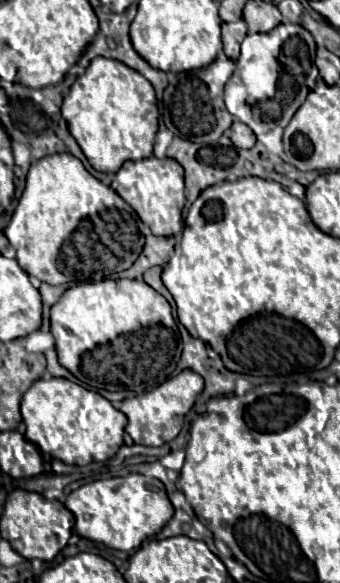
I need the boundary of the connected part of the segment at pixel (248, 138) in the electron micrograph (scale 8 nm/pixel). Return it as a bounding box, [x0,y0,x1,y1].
[229,120,255,149]

